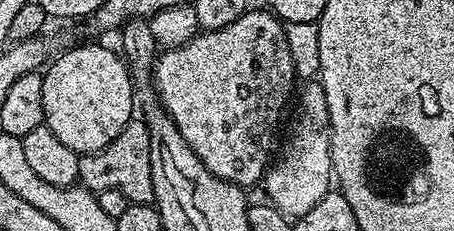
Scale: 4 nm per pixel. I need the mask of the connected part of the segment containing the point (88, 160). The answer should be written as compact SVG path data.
M145 118L130 119L116 141L104 149L81 156L78 161L78 183L95 193L104 189L120 189L130 203L154 203L152 141Z

